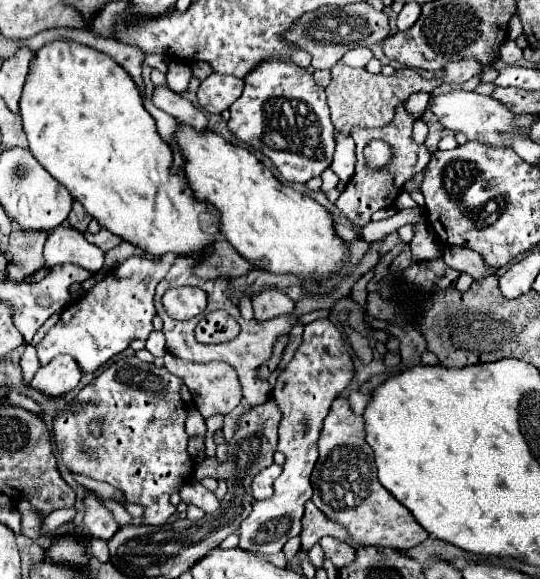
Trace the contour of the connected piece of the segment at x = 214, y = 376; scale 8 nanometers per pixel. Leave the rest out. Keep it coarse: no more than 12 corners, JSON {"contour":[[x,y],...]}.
{"contour":[[167,353],[203,419],[227,415],[241,385],[227,363],[187,363]]}

